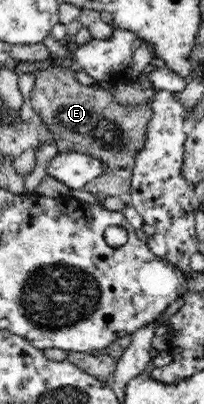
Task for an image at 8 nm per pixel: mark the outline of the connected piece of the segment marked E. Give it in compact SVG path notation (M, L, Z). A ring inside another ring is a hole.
M36 81L36 88L30 94L30 103L34 111L40 115L53 135L54 143L60 143L67 151L90 155L105 165L105 172L89 181L84 191L102 193L106 196L126 197L131 185L131 172L136 155L146 141L146 127L152 119L152 108L148 103L137 106L124 106L112 98L112 94L95 85L84 86L76 81Z

